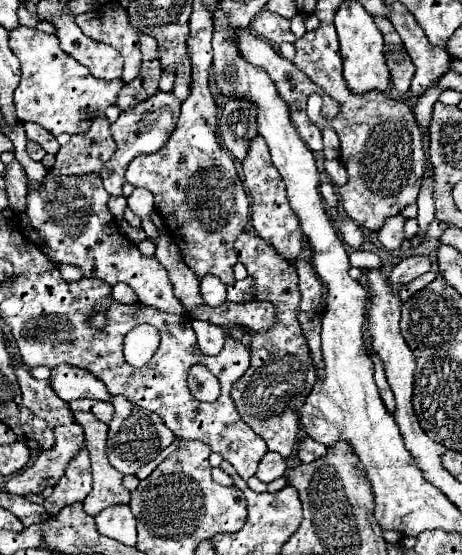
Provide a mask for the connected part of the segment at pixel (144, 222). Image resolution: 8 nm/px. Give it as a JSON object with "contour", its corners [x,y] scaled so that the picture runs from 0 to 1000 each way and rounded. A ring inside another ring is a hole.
{"contour":[[[292,339],[288,350],[275,357],[275,371],[305,393],[305,411],[318,418],[323,429],[340,429],[340,411],[327,400],[327,386],[331,386],[331,353],[323,342],[314,339]]]}

